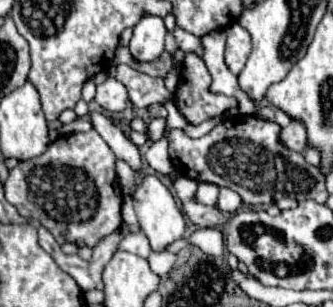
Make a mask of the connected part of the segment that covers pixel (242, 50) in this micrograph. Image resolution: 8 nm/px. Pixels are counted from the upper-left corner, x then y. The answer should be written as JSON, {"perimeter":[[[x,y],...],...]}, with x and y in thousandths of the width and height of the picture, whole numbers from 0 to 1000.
{"perimeter":[[[691,78],[679,91],[679,208],[703,241],[721,241],[739,189],[751,182],[751,111],[715,78]]]}

